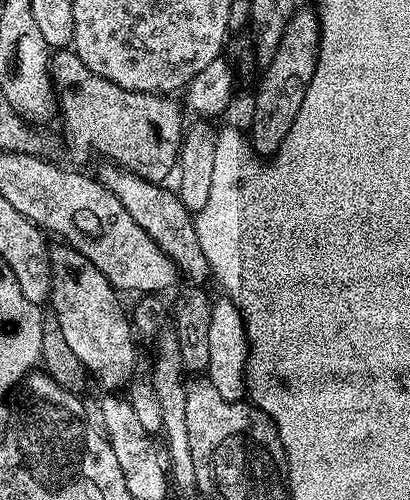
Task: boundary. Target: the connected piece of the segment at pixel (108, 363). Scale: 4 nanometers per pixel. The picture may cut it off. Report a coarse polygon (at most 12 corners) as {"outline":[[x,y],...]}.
{"outline":[[53,243],[50,308],[95,383],[134,376],[133,321],[98,266]]}

